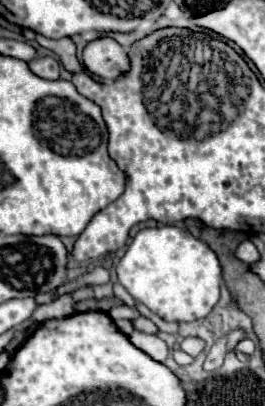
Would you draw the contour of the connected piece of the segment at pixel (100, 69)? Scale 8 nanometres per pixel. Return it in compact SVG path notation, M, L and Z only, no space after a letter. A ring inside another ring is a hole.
M113 38L89 42L83 50L83 62L87 70L101 76L103 82L113 82L129 70L129 56Z

